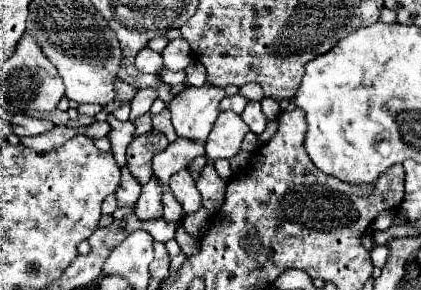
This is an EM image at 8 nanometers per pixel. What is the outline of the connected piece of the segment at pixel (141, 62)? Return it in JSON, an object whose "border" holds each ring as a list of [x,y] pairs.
{"border":[[[143,48],[143,52],[139,52],[135,56],[135,66],[139,72],[151,72],[151,74],[157,74],[161,68],[163,68],[163,58],[161,54],[149,50],[149,48]]]}

